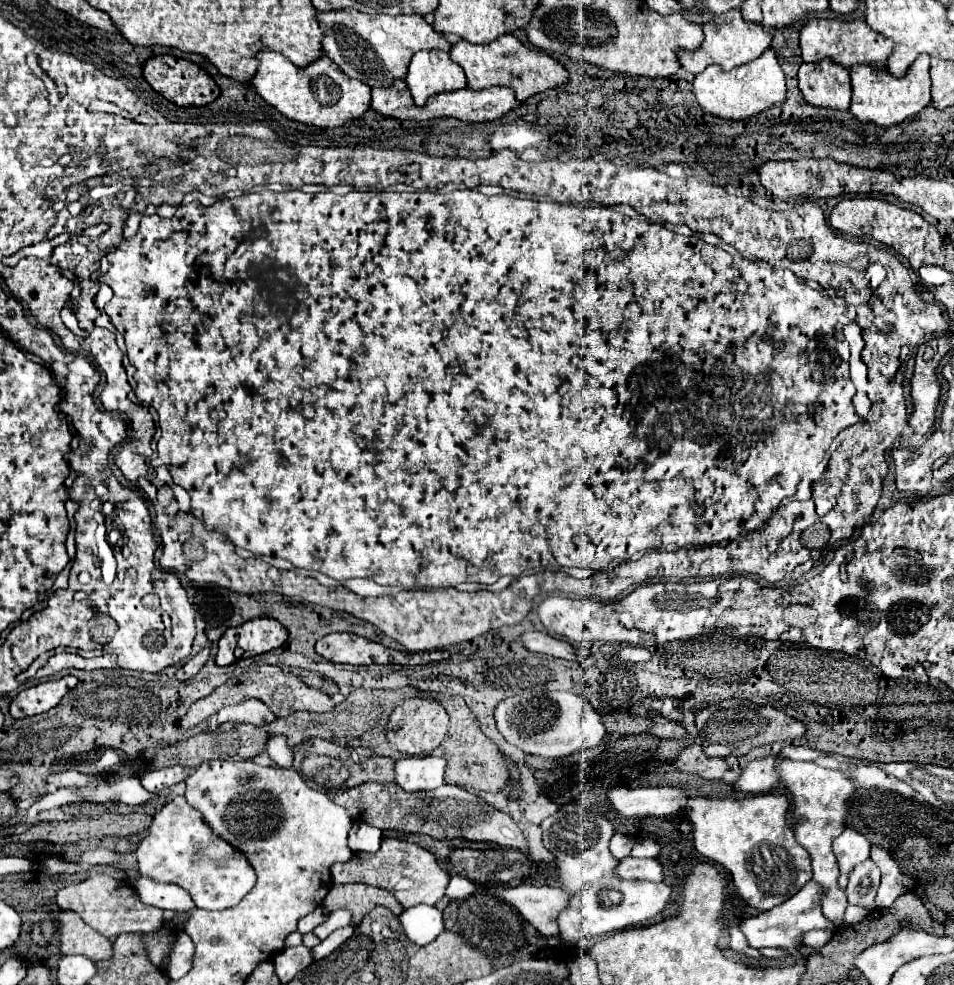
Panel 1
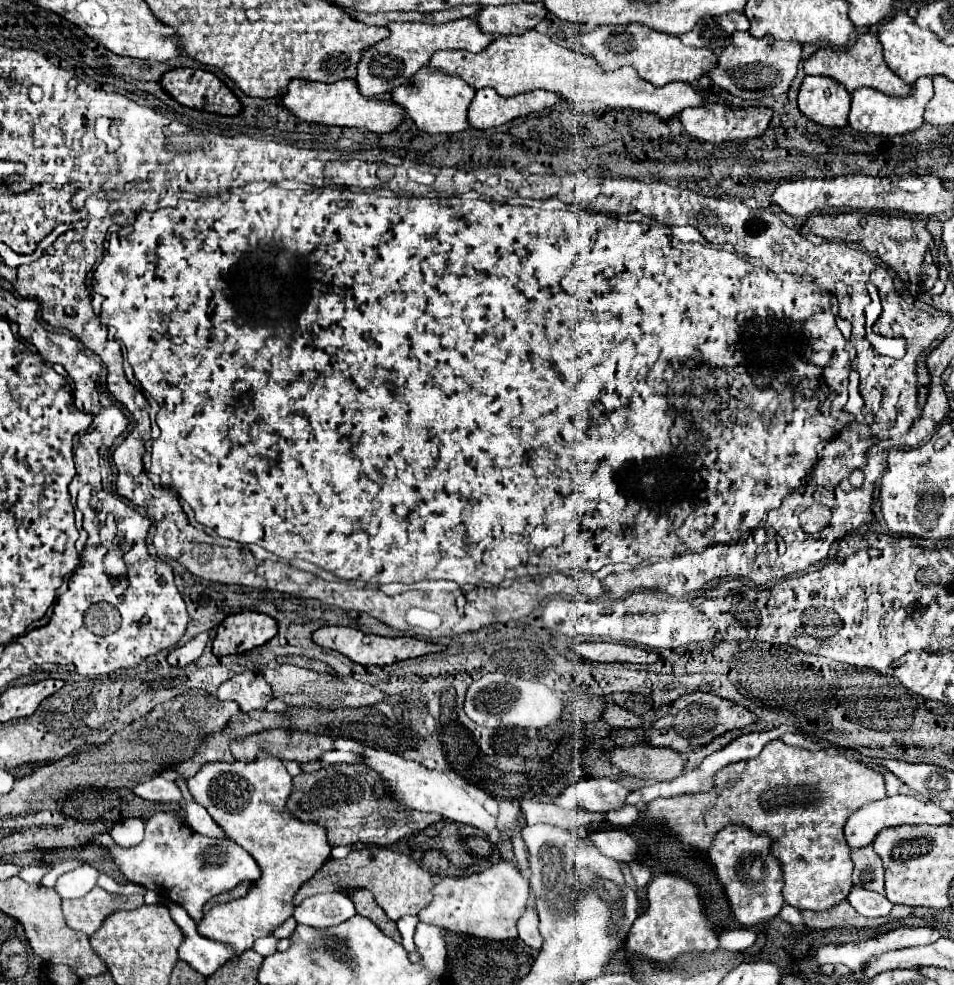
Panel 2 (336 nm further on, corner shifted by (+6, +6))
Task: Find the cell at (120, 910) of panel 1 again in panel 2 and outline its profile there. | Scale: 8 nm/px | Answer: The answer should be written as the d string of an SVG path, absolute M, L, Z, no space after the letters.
M101 887L91 889L85 897L63 901L63 915L71 929L93 935L101 923L115 911L131 911L143 905L143 895L113 899Z

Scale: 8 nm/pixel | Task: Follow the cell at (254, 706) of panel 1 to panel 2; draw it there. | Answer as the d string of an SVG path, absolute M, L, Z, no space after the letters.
M247 669L239 675L233 675L221 687L217 689L217 699L221 701L235 701L239 703L243 713L255 711L255 709L265 709L267 703L271 701L271 685L265 681L261 671Z

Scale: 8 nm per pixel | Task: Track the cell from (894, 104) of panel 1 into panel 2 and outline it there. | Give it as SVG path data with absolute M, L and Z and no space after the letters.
M921 77L917 79L917 83L913 83L913 95L909 95L907 99L899 99L899 97L887 97L877 89L857 89L851 97L851 115L849 115L849 125L857 131L857 133L873 133L873 135L883 135L883 137L895 137L895 135L905 135L905 133L913 133L921 127L923 123L923 111L927 107L927 103L933 97L933 83L929 77Z

